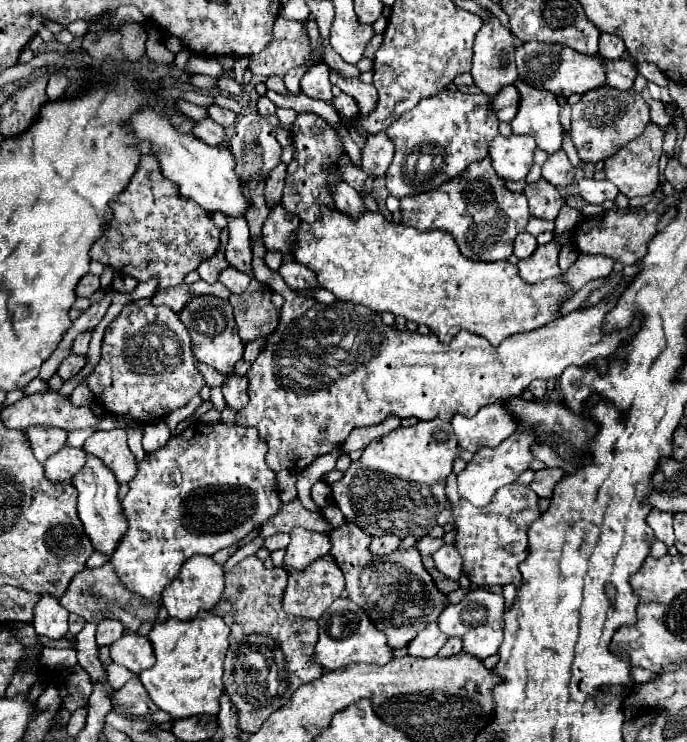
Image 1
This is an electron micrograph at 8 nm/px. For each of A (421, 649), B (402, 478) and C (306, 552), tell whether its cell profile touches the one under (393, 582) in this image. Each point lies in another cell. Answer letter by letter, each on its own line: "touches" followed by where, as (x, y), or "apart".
A: touches (420, 630)
B: touches (359, 526)
C: touches (330, 543)

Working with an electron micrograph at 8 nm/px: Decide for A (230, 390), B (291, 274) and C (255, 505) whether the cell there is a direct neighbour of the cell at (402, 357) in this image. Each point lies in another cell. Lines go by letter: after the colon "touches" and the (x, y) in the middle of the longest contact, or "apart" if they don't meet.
A: touches (248, 394)
B: touches (286, 282)
C: touches (262, 441)

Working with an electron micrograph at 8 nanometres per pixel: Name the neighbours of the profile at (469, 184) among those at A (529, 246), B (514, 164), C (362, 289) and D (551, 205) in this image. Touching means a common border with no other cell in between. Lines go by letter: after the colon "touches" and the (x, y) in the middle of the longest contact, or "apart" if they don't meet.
A: touches (515, 239)
B: touches (495, 168)
C: touches (454, 241)
D: touches (527, 204)

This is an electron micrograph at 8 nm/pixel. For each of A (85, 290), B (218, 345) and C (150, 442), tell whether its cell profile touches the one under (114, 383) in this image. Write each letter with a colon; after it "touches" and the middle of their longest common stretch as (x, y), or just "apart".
A: apart
B: touches (190, 337)
C: touches (154, 419)

